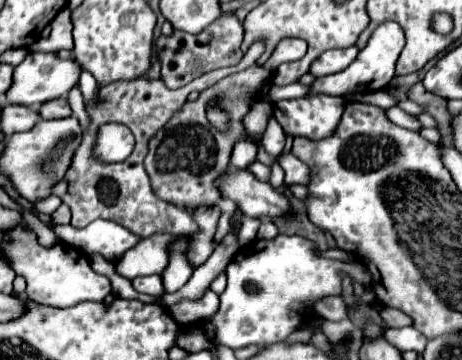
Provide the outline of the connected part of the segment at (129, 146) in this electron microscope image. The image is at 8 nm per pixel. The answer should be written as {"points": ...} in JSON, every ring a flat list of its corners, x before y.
{"points":[[103,124,99,128,95,156,109,162,123,162,133,152,133,134,123,124]]}

